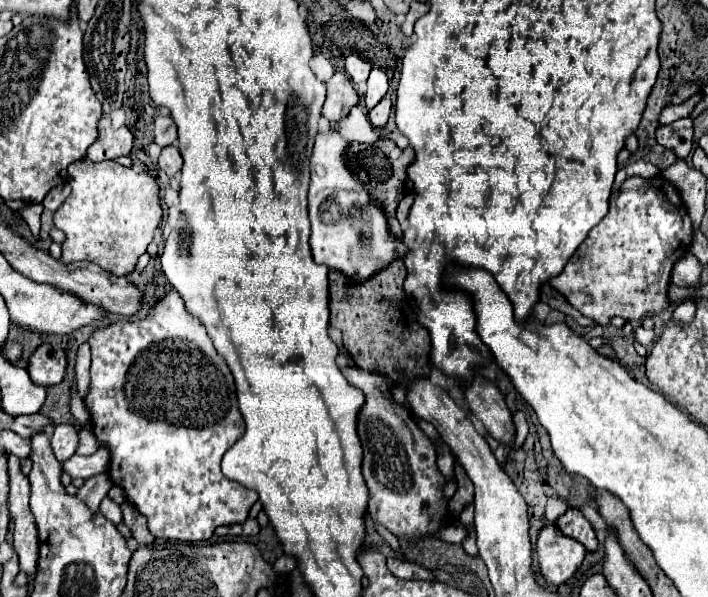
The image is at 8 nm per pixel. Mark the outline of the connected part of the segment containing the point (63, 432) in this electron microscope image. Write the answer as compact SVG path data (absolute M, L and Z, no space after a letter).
M62 423L54 427L54 435L52 435L52 449L56 453L56 457L60 457L60 461L68 461L78 447L78 429L72 423Z

